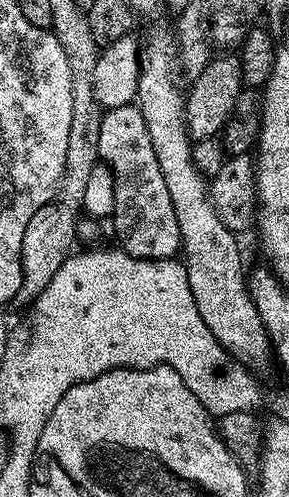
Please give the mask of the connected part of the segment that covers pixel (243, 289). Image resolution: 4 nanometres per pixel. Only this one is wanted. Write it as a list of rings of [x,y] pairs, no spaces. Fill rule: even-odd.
[[[168,32],[168,34],[160,35],[159,38],[151,44],[150,51],[148,51],[147,54],[145,51],[144,57],[141,59],[140,69],[138,71],[138,96],[136,99],[136,105],[138,109],[142,111],[142,115],[144,116],[144,124],[146,125],[146,137],[148,139],[149,145],[154,145],[151,146],[152,152],[156,156],[156,160],[159,162],[160,172],[163,173],[164,183],[166,183],[166,185],[168,186],[168,193],[172,200],[172,208],[175,209],[176,220],[179,222],[179,232],[182,236],[180,250],[183,255],[186,253],[186,258],[184,257],[184,265],[186,267],[186,271],[188,272],[188,284],[192,288],[192,296],[196,300],[198,315],[202,317],[202,319],[204,320],[204,324],[207,326],[207,328],[210,329],[212,334],[216,336],[219,345],[224,350],[233,355],[233,357],[235,354],[235,356],[238,357],[235,359],[238,359],[241,363],[249,364],[251,367],[266,366],[269,364],[270,358],[272,362],[272,343],[270,340],[270,333],[266,331],[264,320],[260,316],[260,312],[258,311],[258,308],[254,303],[253,295],[250,294],[248,270],[245,270],[245,268],[242,267],[242,250],[240,247],[238,247],[237,240],[234,239],[237,238],[235,231],[229,230],[224,224],[224,220],[220,220],[220,216],[216,212],[216,208],[212,205],[212,203],[210,203],[210,187],[208,185],[207,175],[203,174],[202,171],[199,170],[196,163],[194,163],[194,147],[192,145],[190,133],[186,131],[186,94],[184,93],[183,87],[181,90],[181,88],[178,87],[174,81],[172,81],[174,72],[176,73],[177,64],[178,62],[176,59],[175,35],[170,32]]]

